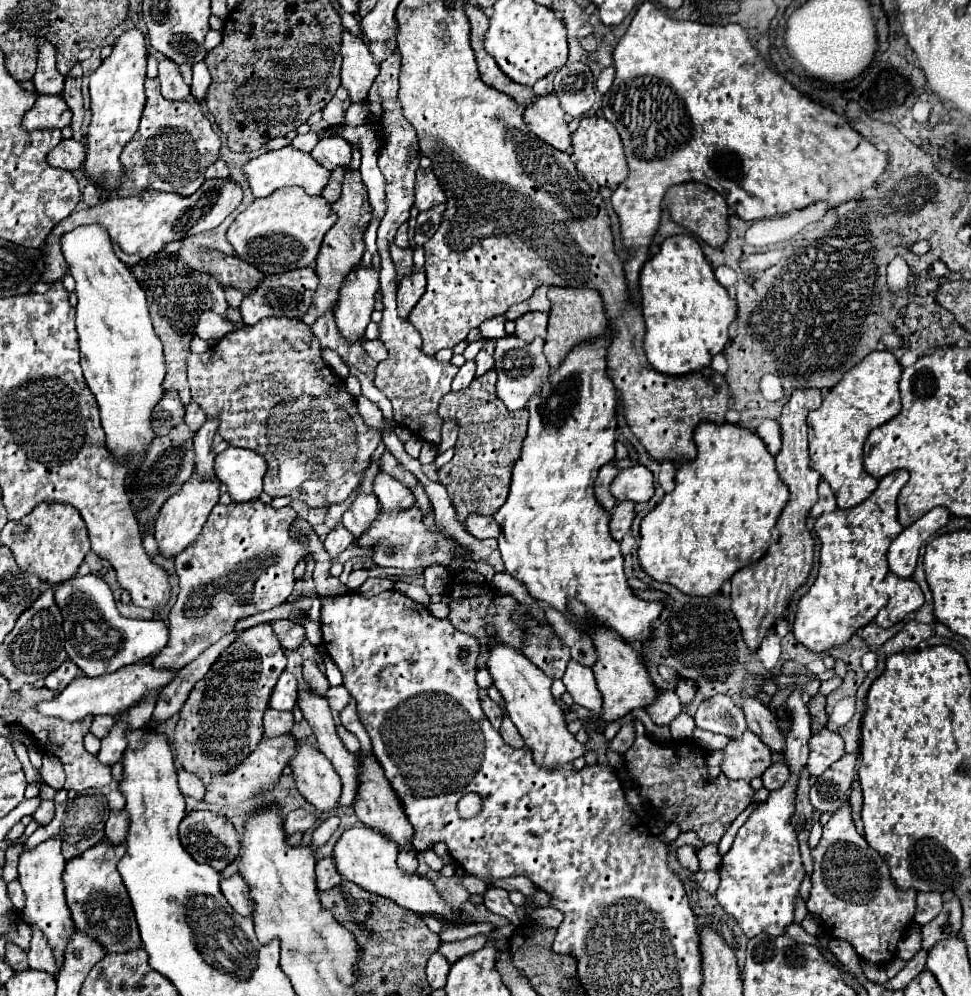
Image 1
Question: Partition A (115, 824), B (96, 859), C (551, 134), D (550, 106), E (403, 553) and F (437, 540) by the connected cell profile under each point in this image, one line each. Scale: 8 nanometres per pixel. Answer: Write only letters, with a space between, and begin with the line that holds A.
A
B
C D
E F

